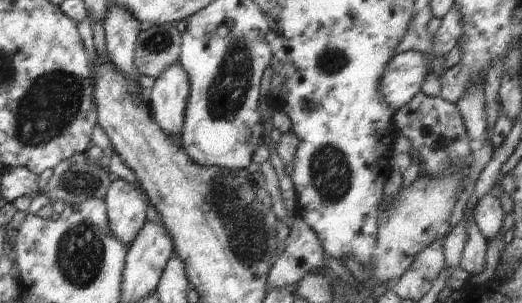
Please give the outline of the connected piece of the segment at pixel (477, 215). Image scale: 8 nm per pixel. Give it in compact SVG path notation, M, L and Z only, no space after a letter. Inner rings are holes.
M493 193L482 197L474 209L474 222L488 242L499 237L505 216L500 199Z

